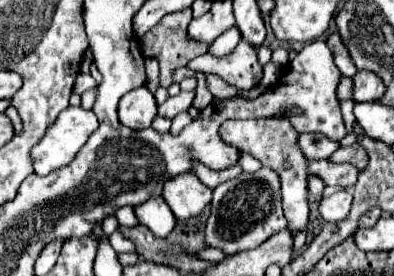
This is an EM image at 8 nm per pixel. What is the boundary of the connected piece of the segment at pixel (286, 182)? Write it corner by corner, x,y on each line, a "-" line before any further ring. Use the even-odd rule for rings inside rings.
258,118
258,120
226,120
220,126
220,138
240,152
258,158
264,166
272,168
282,184
282,208
288,220
288,230
292,234
304,232
308,224
308,190
306,190
306,168
308,162
300,148
296,146
298,134
286,118

